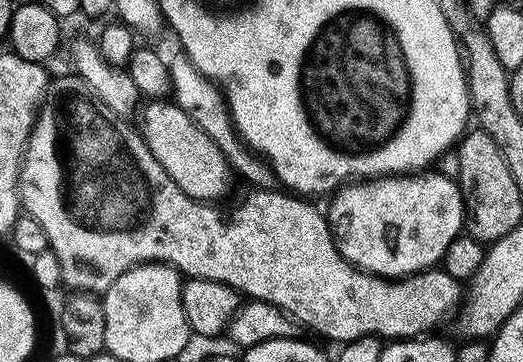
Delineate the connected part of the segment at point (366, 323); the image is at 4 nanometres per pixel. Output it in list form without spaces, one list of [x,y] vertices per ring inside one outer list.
[[[75,73],[64,75],[61,79],[53,78],[48,85],[48,94],[44,96],[43,103],[40,104],[40,114],[36,116],[36,124],[28,138],[28,147],[24,150],[24,164],[20,166],[20,205],[30,217],[42,225],[42,229],[48,238],[48,245],[58,257],[62,265],[63,286],[76,293],[103,293],[108,287],[114,285],[127,270],[144,263],[166,263],[176,268],[184,277],[194,279],[209,279],[218,281],[222,285],[230,285],[234,290],[240,292],[241,296],[249,300],[257,299],[266,301],[278,309],[282,309],[286,314],[292,316],[293,320],[301,328],[309,327],[312,331],[317,331],[320,335],[325,335],[328,339],[333,339],[336,345],[343,345],[354,341],[358,337],[375,335],[384,341],[399,341],[402,339],[415,339],[427,336],[444,318],[455,316],[464,298],[465,288],[461,280],[450,277],[443,269],[433,269],[431,271],[419,271],[417,275],[409,275],[403,279],[381,279],[379,275],[372,275],[369,271],[359,271],[357,267],[346,262],[342,253],[338,253],[336,243],[332,239],[332,230],[328,227],[328,216],[323,210],[315,207],[315,202],[301,197],[295,193],[285,193],[280,189],[252,189],[249,195],[241,203],[236,203],[228,212],[223,215],[219,211],[219,206],[213,205],[208,201],[197,201],[191,199],[158,165],[154,153],[144,143],[144,137],[135,126],[128,124],[129,120],[123,115],[114,113],[110,105],[106,105],[97,97],[92,90],[82,81],[80,76]]]

